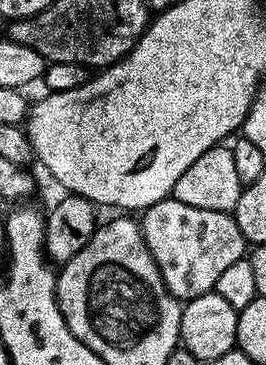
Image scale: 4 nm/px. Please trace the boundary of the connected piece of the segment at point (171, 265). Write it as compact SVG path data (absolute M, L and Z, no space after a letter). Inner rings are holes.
M173 196L159 198L156 204L147 208L141 215L140 225L164 284L179 300L211 293L222 273L248 254L248 243L233 213L196 208L192 204L181 203Z

